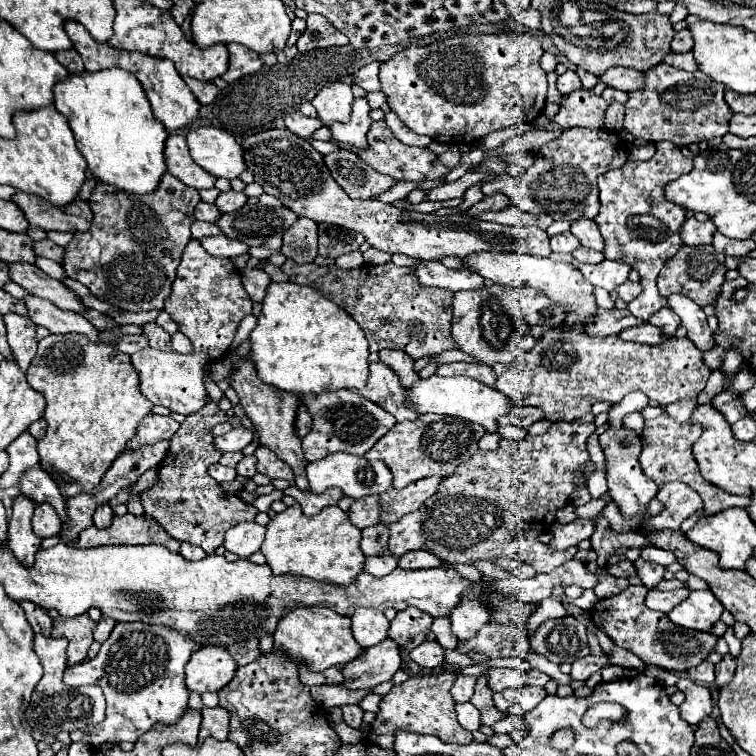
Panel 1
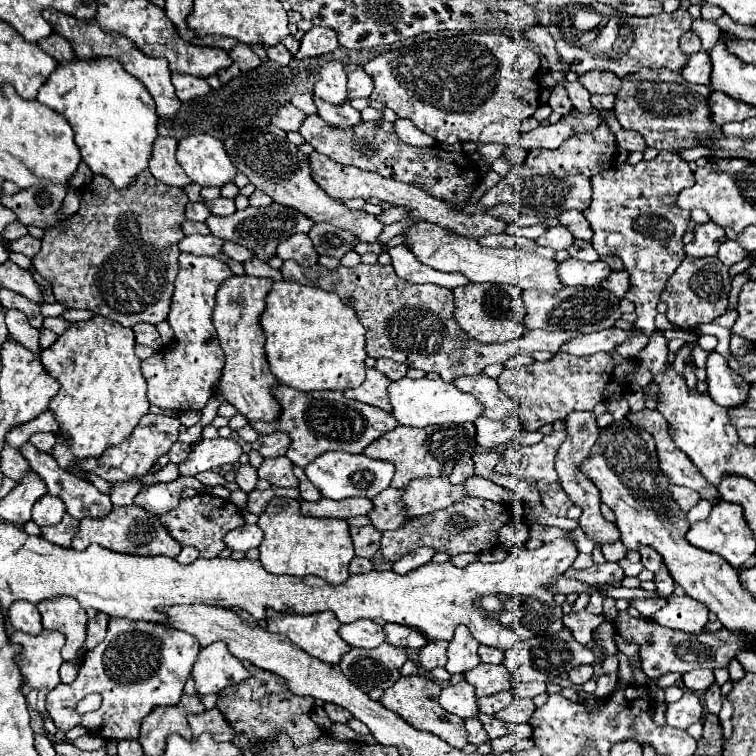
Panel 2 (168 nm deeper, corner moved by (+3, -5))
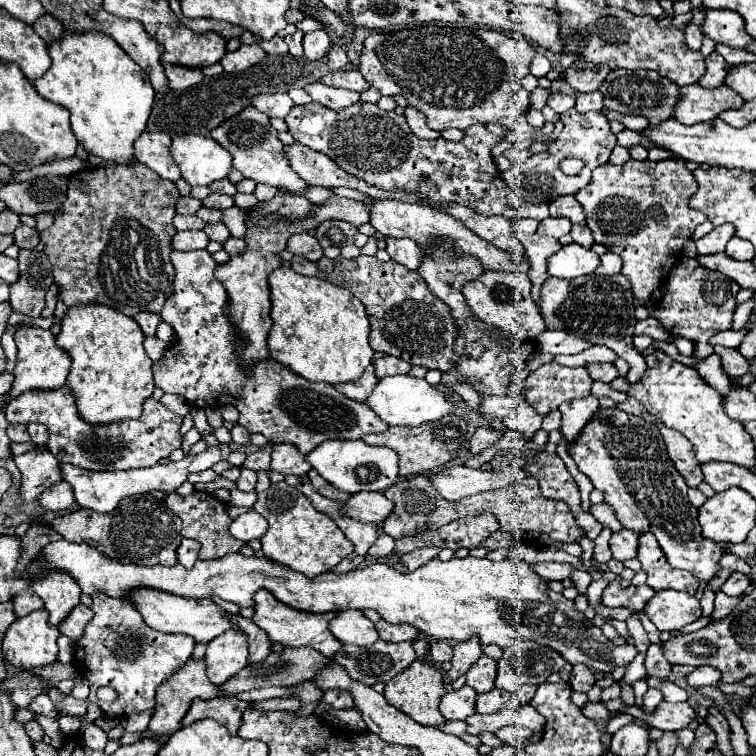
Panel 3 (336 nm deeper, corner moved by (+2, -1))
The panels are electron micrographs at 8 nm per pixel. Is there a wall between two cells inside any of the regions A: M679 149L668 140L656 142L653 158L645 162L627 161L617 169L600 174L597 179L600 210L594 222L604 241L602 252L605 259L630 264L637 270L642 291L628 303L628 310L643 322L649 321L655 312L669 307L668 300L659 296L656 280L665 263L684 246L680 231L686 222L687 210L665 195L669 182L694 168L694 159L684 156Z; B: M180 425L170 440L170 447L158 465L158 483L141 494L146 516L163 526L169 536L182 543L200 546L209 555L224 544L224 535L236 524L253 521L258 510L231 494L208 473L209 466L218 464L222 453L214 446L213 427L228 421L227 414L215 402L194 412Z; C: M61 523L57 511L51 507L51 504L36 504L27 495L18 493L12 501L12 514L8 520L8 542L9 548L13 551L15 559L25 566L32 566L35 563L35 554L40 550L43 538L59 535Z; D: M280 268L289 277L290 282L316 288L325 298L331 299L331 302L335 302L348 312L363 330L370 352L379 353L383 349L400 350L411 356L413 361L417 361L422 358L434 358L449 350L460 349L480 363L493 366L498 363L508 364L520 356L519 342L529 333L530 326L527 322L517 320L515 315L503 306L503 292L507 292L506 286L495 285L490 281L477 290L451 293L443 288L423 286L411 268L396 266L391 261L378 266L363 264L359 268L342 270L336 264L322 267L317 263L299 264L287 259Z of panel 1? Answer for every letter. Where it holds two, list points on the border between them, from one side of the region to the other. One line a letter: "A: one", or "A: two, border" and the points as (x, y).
A: one
B: one
C: two, border (36, 504), (31, 516), (31, 529), (41, 539)
D: two, border (454, 293), (451, 302), (450, 324), (452, 338), (459, 348)

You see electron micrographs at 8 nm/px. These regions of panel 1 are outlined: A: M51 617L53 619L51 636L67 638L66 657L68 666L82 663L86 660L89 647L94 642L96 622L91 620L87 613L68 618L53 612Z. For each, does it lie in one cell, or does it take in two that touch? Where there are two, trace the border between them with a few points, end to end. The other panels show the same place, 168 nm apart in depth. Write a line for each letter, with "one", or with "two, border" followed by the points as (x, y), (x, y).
A: one

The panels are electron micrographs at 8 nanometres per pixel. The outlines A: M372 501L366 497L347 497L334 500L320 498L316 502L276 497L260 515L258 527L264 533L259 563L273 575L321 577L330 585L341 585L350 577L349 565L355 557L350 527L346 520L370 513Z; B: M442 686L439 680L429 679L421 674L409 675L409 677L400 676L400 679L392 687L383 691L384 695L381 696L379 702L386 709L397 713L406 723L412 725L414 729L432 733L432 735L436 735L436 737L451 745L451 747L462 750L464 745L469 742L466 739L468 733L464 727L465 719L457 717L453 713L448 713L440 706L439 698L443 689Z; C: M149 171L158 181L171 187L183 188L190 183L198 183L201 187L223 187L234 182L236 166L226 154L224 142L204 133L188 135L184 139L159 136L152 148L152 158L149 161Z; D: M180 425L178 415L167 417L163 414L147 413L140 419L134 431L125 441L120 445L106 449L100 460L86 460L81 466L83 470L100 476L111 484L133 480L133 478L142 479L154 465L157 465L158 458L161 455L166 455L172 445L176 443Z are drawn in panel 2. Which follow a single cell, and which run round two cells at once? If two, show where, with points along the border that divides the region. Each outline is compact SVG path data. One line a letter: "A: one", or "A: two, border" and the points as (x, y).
A: two, border (299, 500), (299, 511), (302, 514), (317, 517), (343, 518), (345, 520)
B: one
C: two, border (177, 140), (175, 150), (177, 162), (193, 181)
D: one

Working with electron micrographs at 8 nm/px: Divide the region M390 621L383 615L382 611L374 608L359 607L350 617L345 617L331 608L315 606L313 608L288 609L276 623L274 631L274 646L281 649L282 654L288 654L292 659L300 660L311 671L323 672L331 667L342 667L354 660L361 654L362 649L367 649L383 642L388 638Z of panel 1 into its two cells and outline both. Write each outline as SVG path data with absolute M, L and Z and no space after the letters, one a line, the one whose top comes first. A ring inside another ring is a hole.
M328 607L288 609L277 621L276 630L272 634L275 639L274 646L280 648L282 654L300 660L314 672L342 667L362 651L359 643L353 638L350 617L345 617Z
M359 607L350 616L353 638L362 649L367 649L388 638L390 621L382 611Z

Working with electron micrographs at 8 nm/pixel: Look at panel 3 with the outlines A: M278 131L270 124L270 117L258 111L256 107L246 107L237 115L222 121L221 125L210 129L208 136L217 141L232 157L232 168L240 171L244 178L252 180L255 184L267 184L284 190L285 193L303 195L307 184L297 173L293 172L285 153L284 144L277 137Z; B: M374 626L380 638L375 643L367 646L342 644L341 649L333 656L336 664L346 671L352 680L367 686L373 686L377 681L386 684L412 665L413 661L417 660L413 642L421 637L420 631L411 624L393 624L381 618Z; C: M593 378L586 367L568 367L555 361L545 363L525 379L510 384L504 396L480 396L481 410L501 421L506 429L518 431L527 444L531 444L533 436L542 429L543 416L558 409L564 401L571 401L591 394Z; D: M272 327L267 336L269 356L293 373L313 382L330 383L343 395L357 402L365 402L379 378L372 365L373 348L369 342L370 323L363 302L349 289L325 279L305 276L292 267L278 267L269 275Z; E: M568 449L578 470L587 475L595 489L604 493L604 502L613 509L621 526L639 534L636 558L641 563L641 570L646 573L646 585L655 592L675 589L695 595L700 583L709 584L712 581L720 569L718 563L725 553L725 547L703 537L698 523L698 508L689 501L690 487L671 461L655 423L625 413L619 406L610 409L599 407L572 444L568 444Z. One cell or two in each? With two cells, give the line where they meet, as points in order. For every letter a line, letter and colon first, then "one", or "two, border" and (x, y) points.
A: one
B: two, border (380, 639), (392, 642), (413, 641)
C: two, border (522, 381), (526, 400), (542, 416)
D: two, border (371, 364), (355, 380), (337, 382), (334, 385)
E: two, border (639, 534), (649, 531), (656, 539), (666, 561), (671, 566), (688, 571), (699, 583)

